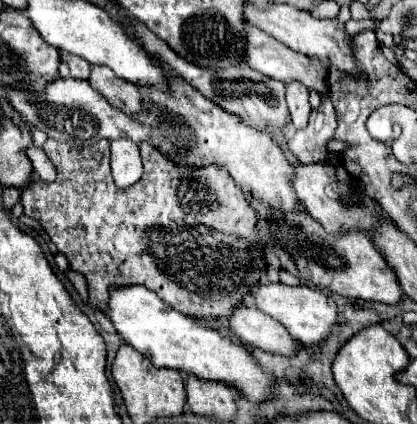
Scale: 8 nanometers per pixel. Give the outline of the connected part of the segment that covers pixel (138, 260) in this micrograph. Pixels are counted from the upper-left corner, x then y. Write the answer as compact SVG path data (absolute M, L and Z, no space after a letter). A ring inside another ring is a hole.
M47 140L43 150L57 170L57 180L45 182L37 178L25 186L21 190L23 212L43 226L57 250L69 260L69 268L85 276L89 302L99 310L107 308L109 286L143 284L181 314L193 318L223 318L259 282L259 270L265 270L265 262L259 244L255 244L257 216L225 168L191 168L191 174L185 174L153 150L149 142L141 142L143 176L129 188L117 188L109 168L109 140L85 144L85 148Z

